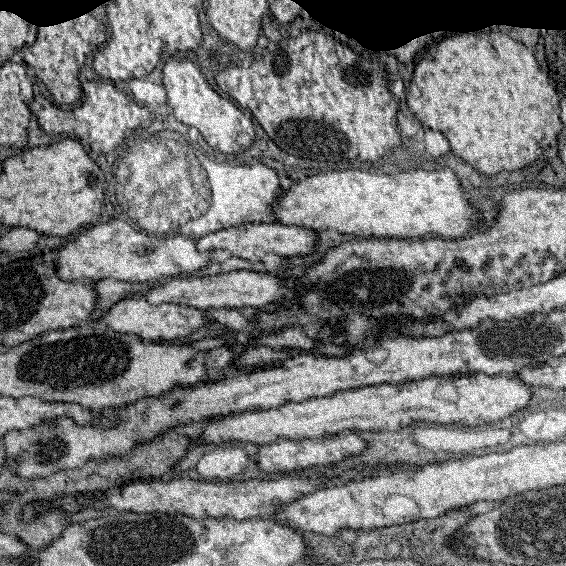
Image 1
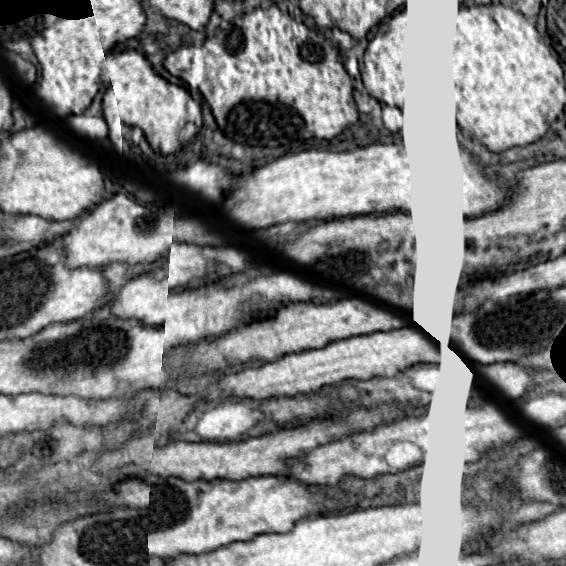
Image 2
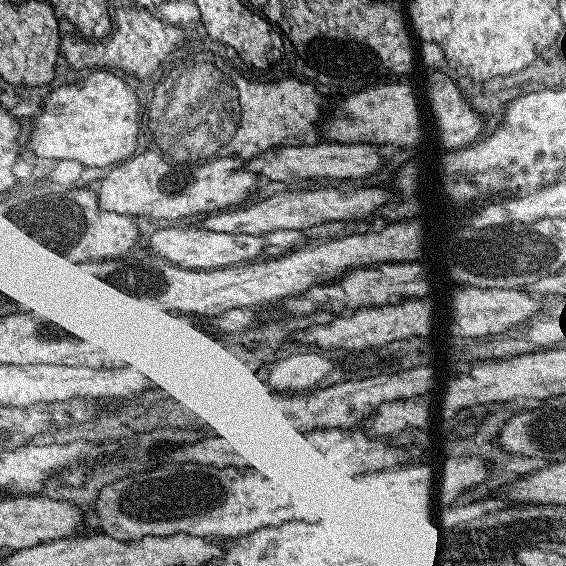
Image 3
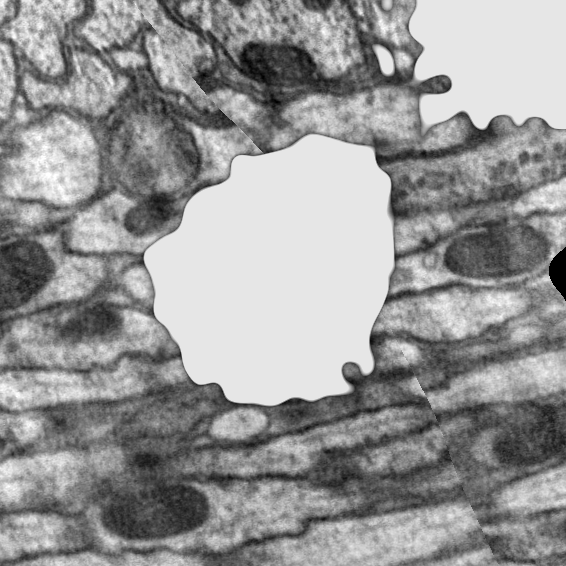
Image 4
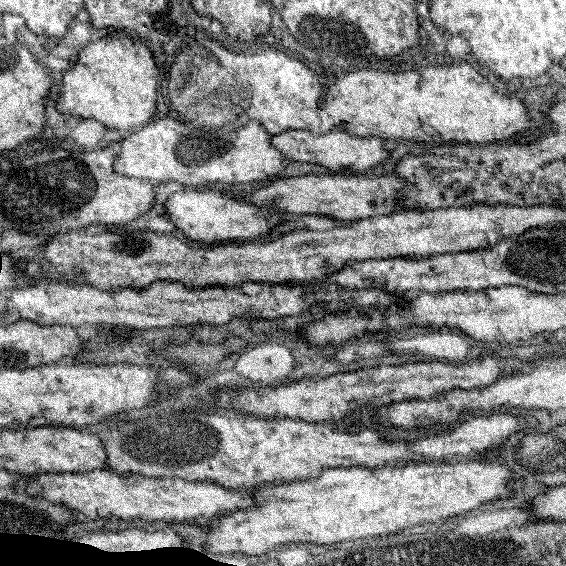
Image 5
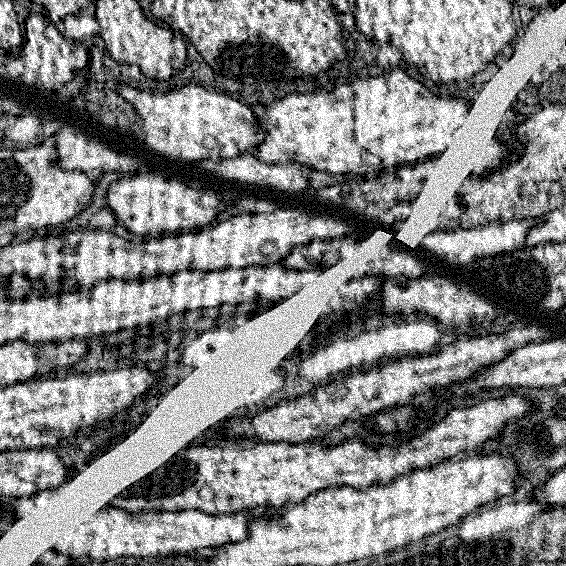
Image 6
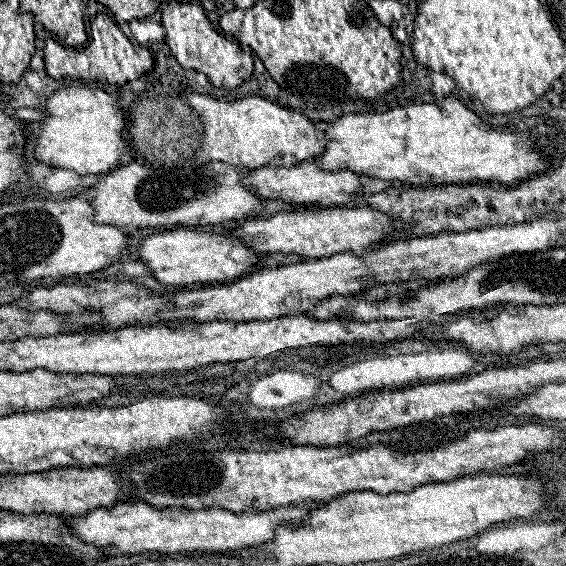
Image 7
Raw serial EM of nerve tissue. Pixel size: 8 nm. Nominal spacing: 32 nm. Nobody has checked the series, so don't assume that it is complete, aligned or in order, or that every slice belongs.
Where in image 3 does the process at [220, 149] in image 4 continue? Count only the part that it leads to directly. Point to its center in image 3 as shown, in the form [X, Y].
[286, 113]

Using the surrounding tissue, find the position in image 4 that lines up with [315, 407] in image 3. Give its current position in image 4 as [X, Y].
[257, 457]

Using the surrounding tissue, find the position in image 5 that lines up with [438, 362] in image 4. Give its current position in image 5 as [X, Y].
[486, 361]

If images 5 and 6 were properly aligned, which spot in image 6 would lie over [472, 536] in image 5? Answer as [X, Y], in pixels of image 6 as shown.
[469, 540]

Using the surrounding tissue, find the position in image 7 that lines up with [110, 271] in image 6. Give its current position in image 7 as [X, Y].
[137, 318]

